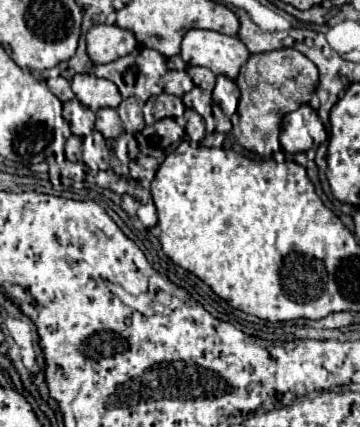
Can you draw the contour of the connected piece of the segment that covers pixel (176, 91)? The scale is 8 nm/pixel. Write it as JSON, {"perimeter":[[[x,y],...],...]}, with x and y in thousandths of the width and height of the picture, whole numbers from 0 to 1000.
{"perimeter":[[[464,166],[458,176],[458,218],[475,218],[475,222],[492,222],[492,227],[508,227],[514,218],[525,218],[536,208],[536,190],[531,180],[519,176],[519,166]]]}

